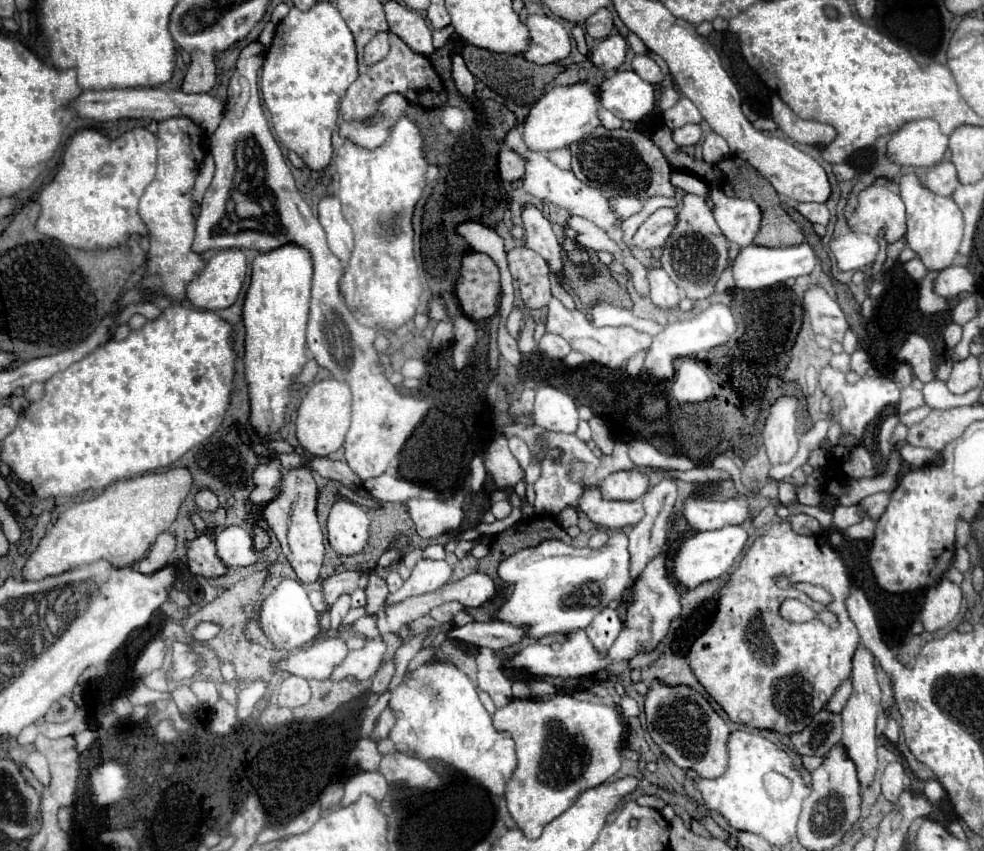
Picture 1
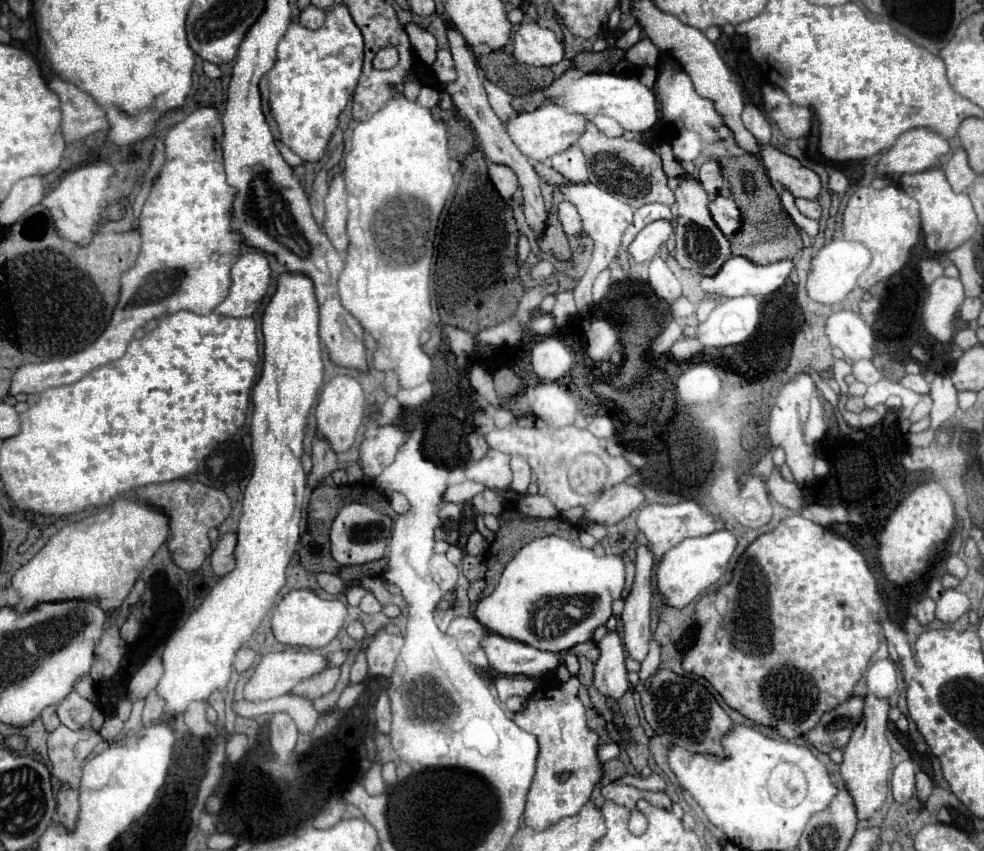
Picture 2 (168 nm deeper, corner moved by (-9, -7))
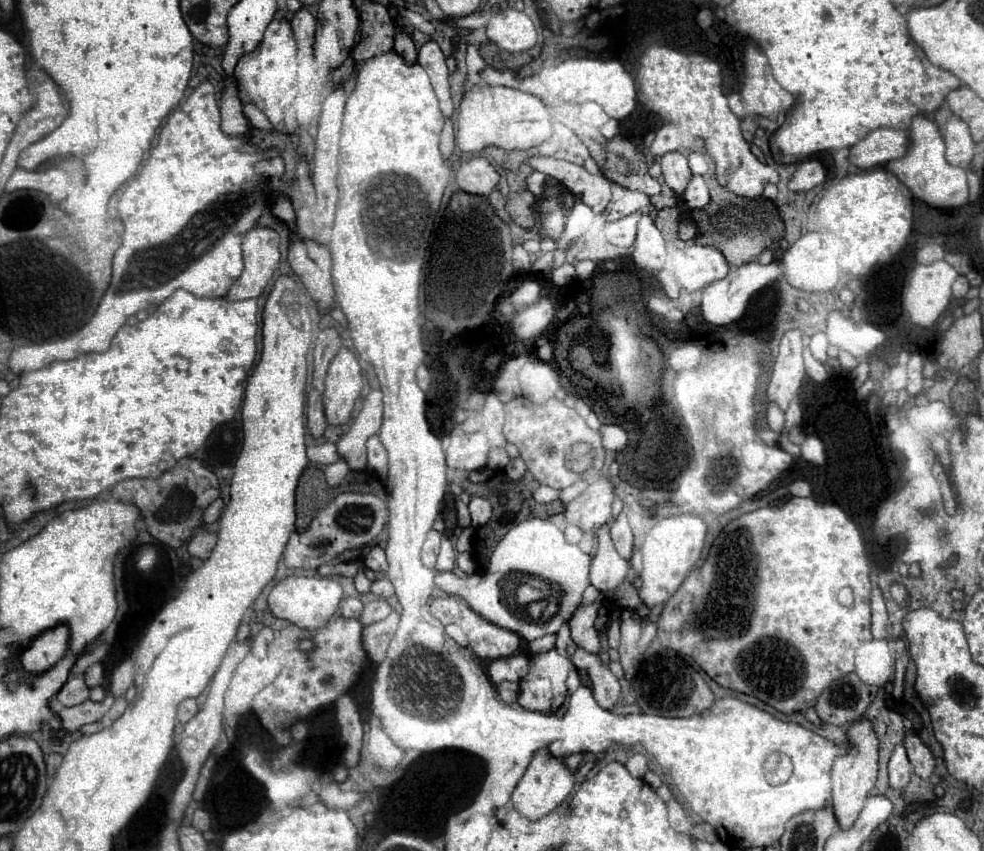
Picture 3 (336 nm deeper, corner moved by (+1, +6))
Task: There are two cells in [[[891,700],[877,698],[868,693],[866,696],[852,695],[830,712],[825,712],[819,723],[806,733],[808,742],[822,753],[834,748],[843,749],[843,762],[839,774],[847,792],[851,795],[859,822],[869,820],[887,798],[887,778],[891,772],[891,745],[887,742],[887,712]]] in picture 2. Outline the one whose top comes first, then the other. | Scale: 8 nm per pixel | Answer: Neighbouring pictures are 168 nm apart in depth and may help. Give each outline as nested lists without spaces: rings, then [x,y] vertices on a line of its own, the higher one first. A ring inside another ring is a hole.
[[[868,693],[864,696],[864,712],[859,724],[851,735],[847,747],[844,747],[843,762],[839,774],[847,792],[851,795],[859,822],[869,820],[887,798],[887,778],[891,772],[891,745],[887,742],[887,712],[892,705],[891,700],[877,698]]]
[[[850,696],[830,712],[825,712],[819,723],[806,733],[806,739],[822,753],[829,753],[834,748],[844,749],[861,721],[864,704],[863,696]]]

